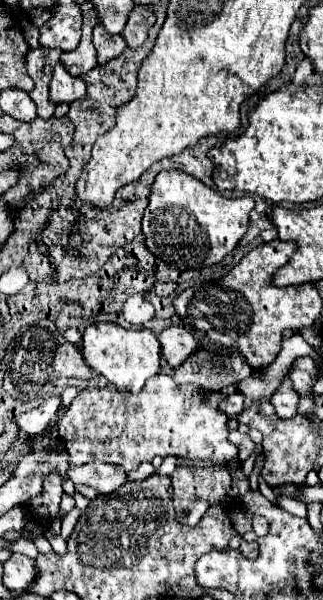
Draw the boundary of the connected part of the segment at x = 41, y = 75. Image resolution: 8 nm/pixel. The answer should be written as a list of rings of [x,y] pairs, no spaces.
[[[35,48],[27,52],[25,64],[27,64],[27,74],[35,80],[35,88],[29,94],[31,100],[37,104],[37,116],[39,118],[51,118],[55,112],[55,104],[49,100],[49,82],[55,64],[59,62],[61,50],[53,48]]]

